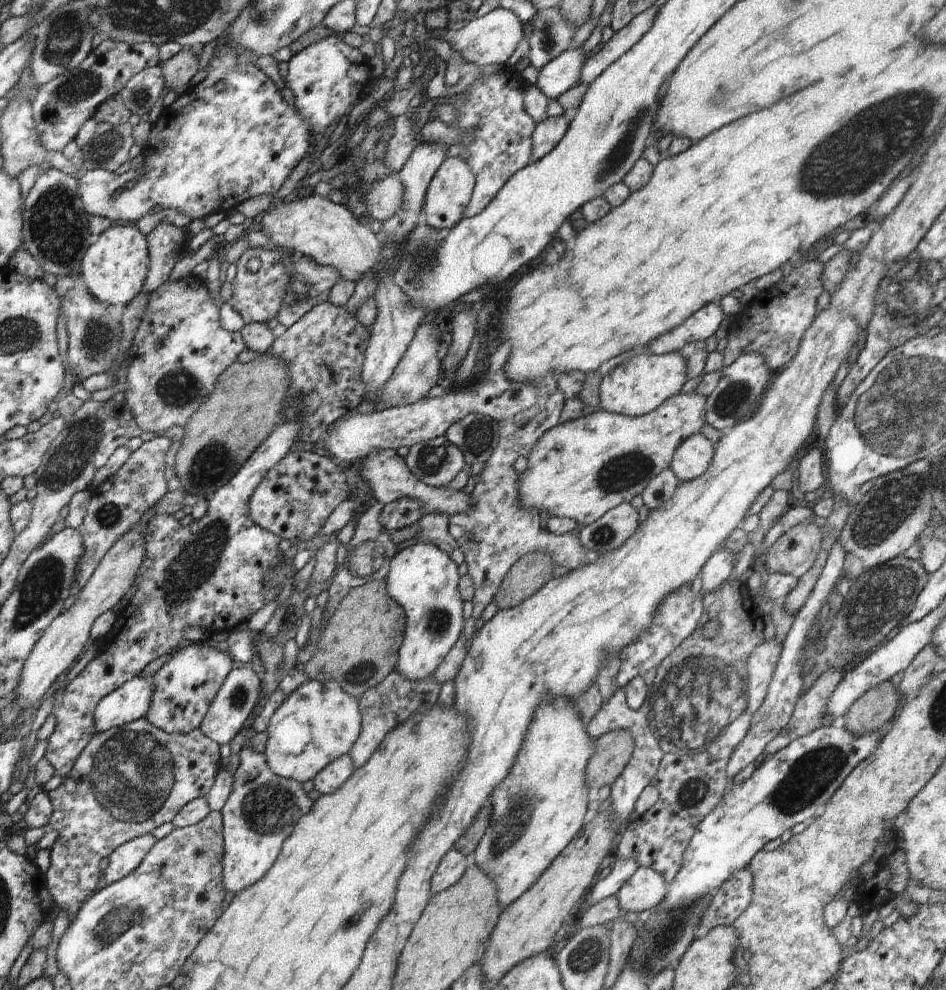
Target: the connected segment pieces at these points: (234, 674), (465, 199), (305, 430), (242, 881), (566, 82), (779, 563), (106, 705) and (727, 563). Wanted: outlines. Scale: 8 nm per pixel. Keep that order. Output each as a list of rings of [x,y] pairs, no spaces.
[[[234,668],[229,674],[217,696],[210,704],[205,720],[199,730],[209,740],[214,740],[218,745],[228,744],[245,726],[248,716],[261,698],[261,680],[250,668]]]
[[[462,157],[446,158],[432,178],[425,195],[422,210],[422,220],[433,230],[450,230],[461,219],[468,207],[475,186],[474,174]]]
[[[329,301],[314,306],[293,326],[277,332],[272,346],[264,354],[277,357],[287,365],[289,388],[283,403],[283,422],[299,421],[299,434],[295,438],[298,446],[310,448],[320,442],[336,420],[354,411],[364,402],[366,390],[362,381],[362,370],[369,341],[369,330],[359,324],[355,316],[347,312],[344,307],[336,307]]]
[[[248,740],[239,754],[240,766],[233,775],[232,793],[219,813],[223,819],[223,888],[226,892],[234,892],[234,895],[256,884],[268,873],[278,859],[286,838],[292,835],[296,824],[313,806],[302,789],[302,783],[271,773],[265,754],[251,752]]]
[[[571,47],[533,75],[531,83],[541,90],[544,96],[557,99],[578,84],[582,66],[588,56],[582,47],[579,49]]]
[[[805,519],[788,530],[767,552],[770,573],[785,573],[800,579],[814,566],[825,538],[818,520]]]
[[[135,677],[108,694],[95,709],[95,730],[106,733],[113,727],[146,717],[150,709],[155,683],[150,678]]]
[[[725,549],[717,551],[710,556],[710,559],[704,564],[702,574],[702,591],[710,593],[722,588],[730,579],[735,559],[738,555],[734,555]]]

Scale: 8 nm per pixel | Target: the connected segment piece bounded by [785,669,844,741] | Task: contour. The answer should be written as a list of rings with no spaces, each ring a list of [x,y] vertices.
[[[831,669],[824,672],[810,690],[798,700],[793,718],[785,729],[788,737],[795,739],[807,736],[821,727],[831,727],[837,723],[828,715],[828,700],[833,696],[835,689],[841,684],[844,669]]]

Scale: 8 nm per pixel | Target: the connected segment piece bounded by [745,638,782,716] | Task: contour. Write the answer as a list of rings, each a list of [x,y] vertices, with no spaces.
[[[775,638],[760,644],[747,661],[747,714],[754,715],[764,703],[769,683],[781,656],[781,644]]]

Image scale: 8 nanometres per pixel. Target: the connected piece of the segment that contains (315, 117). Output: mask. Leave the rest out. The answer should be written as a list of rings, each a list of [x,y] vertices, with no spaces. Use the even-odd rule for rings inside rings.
[[[339,34],[324,38],[292,55],[288,61],[288,76],[281,84],[292,90],[295,110],[314,138],[324,134],[330,124],[340,121],[352,106],[362,100],[369,83],[375,79],[369,61],[370,58],[360,50],[345,44]]]

